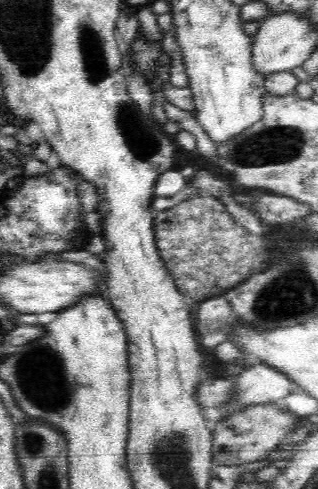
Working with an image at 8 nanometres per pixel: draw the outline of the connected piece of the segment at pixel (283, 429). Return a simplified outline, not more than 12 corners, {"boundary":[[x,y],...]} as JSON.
{"boundary":[[272,403],[217,422],[220,465],[262,461],[302,418]]}

